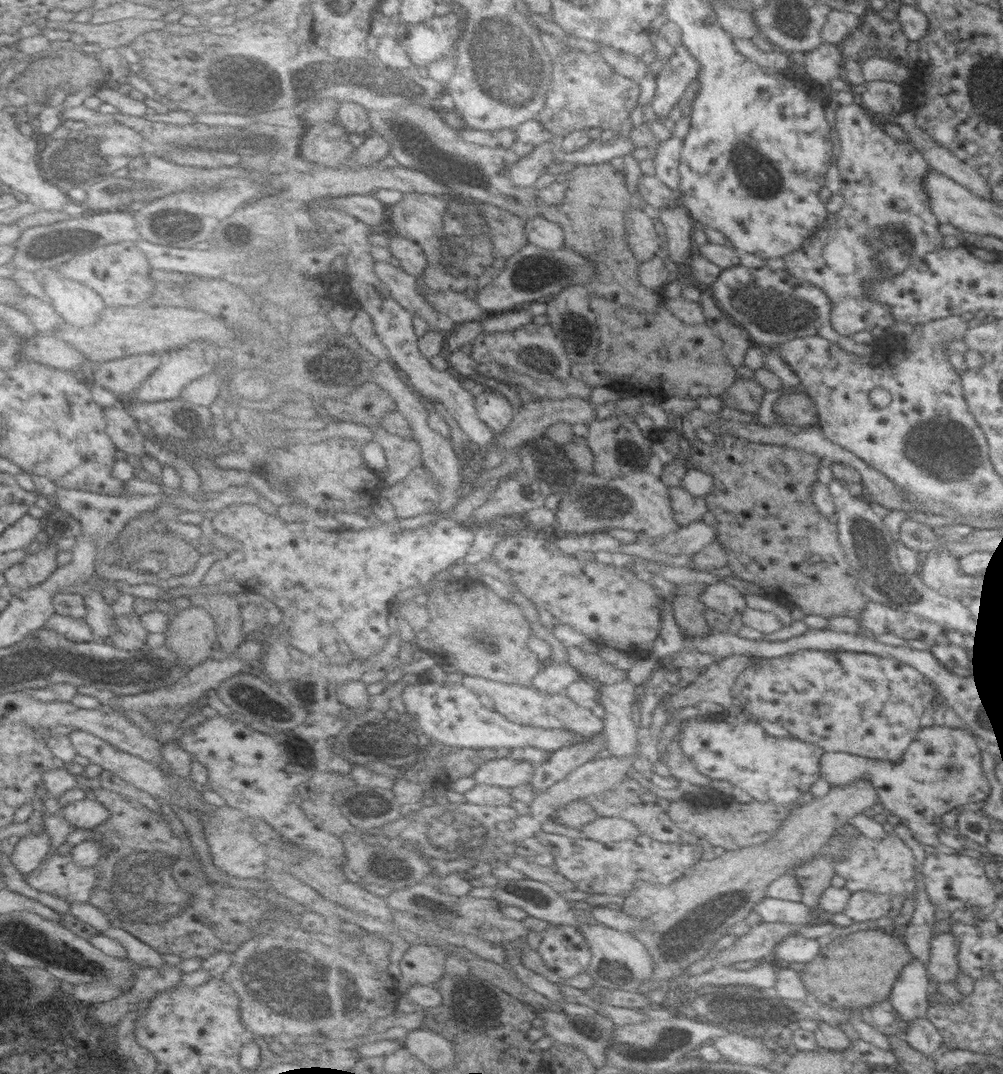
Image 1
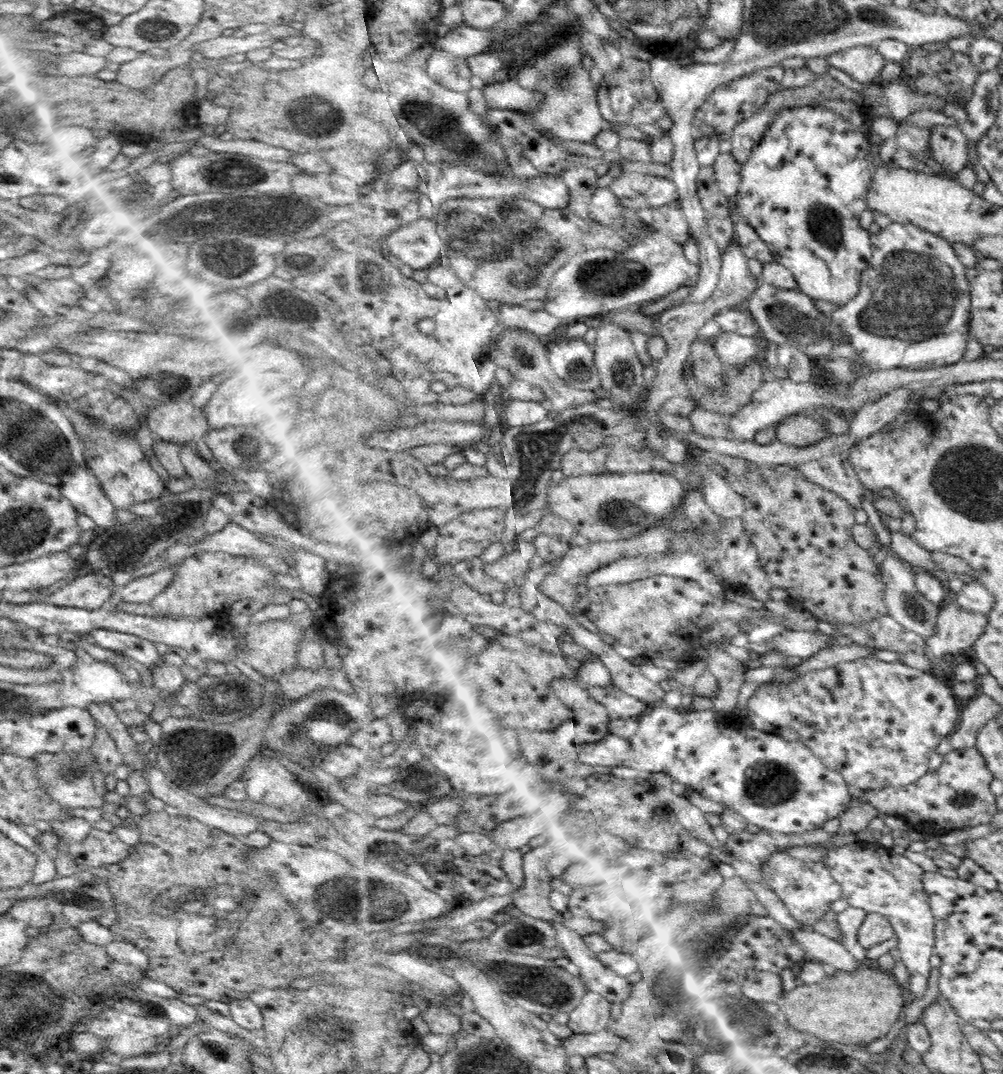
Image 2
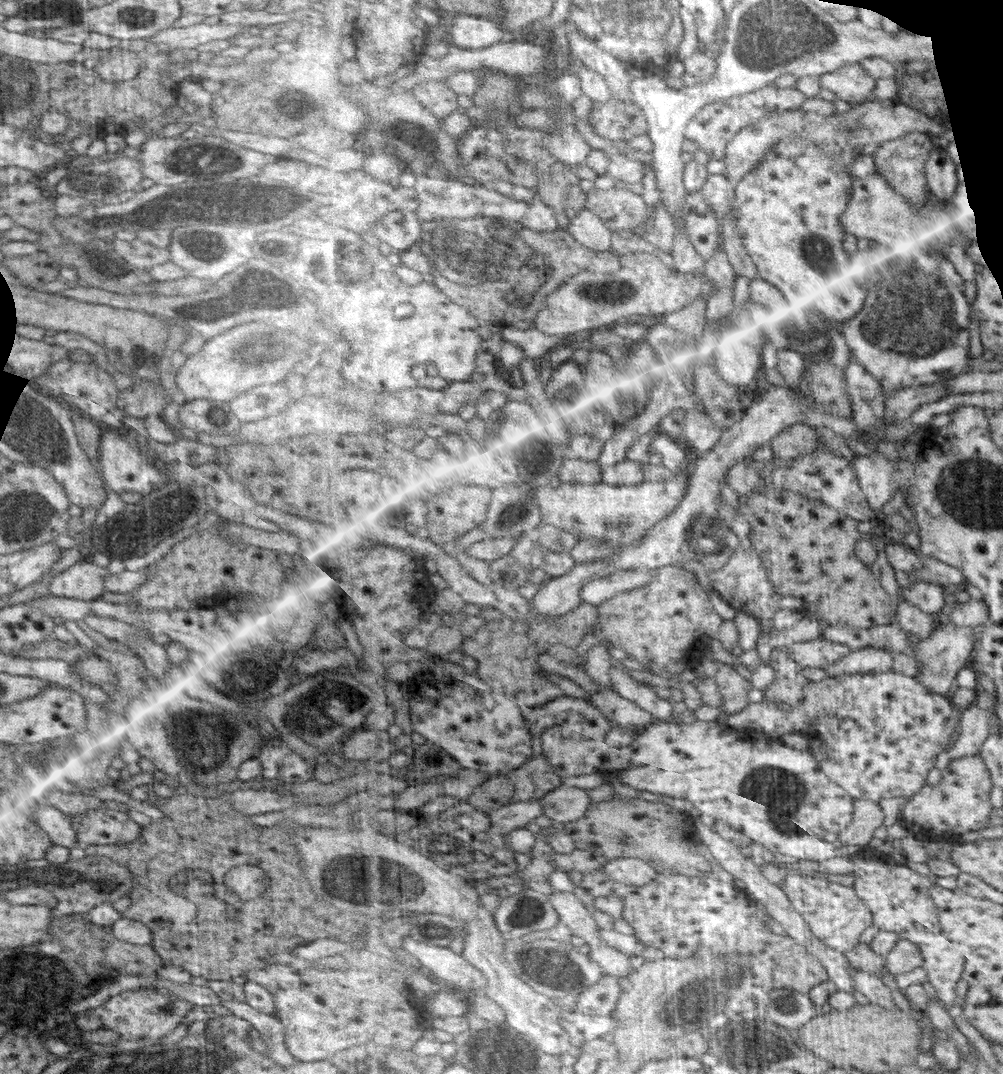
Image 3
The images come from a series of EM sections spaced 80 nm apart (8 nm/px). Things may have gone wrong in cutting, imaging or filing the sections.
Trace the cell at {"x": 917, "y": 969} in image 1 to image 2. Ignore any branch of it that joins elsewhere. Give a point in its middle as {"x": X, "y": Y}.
{"x": 874, "y": 879}

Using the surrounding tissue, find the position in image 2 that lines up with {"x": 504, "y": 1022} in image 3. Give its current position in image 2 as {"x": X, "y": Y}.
{"x": 493, "y": 1041}

